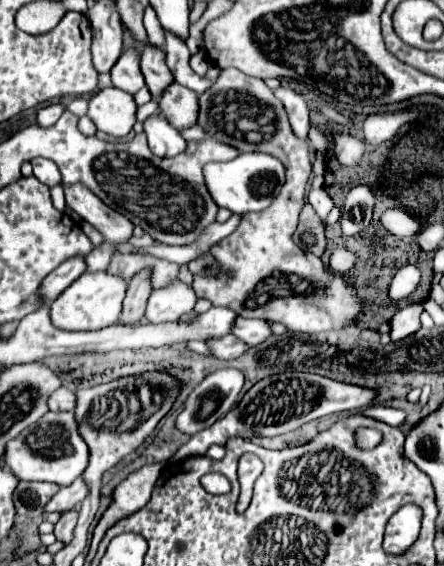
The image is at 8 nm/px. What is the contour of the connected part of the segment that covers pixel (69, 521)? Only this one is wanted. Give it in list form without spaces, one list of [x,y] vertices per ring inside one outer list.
[[[70,510],[70,512],[64,512],[62,518],[56,522],[54,534],[56,534],[56,538],[62,540],[64,544],[68,544],[68,542],[72,540],[72,530],[74,530],[74,526],[76,526],[76,522],[78,522],[78,516],[80,516],[80,512]]]

